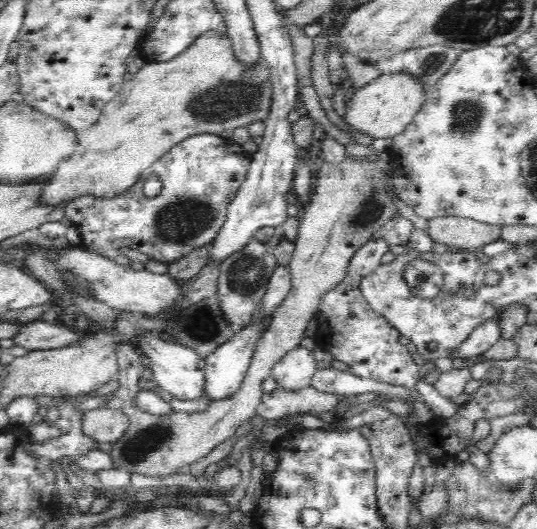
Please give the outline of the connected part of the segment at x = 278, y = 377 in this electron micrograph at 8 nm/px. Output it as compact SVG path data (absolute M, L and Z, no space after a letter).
M299 346L282 355L269 371L269 376L275 379L276 389L299 393L301 389L312 386L313 376L319 366L312 351Z

